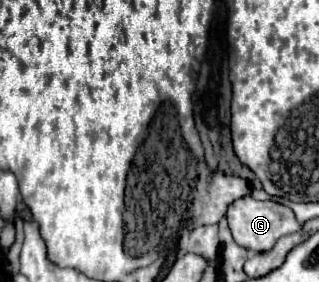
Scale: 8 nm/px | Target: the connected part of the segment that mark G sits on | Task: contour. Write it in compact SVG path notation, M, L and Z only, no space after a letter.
M251 195L237 199L229 209L227 209L227 221L229 221L229 229L237 241L237 245L251 249L255 253L263 253L273 249L273 245L291 233L301 231L301 223L295 219L295 213L287 207L281 205L277 201L257 201Z

